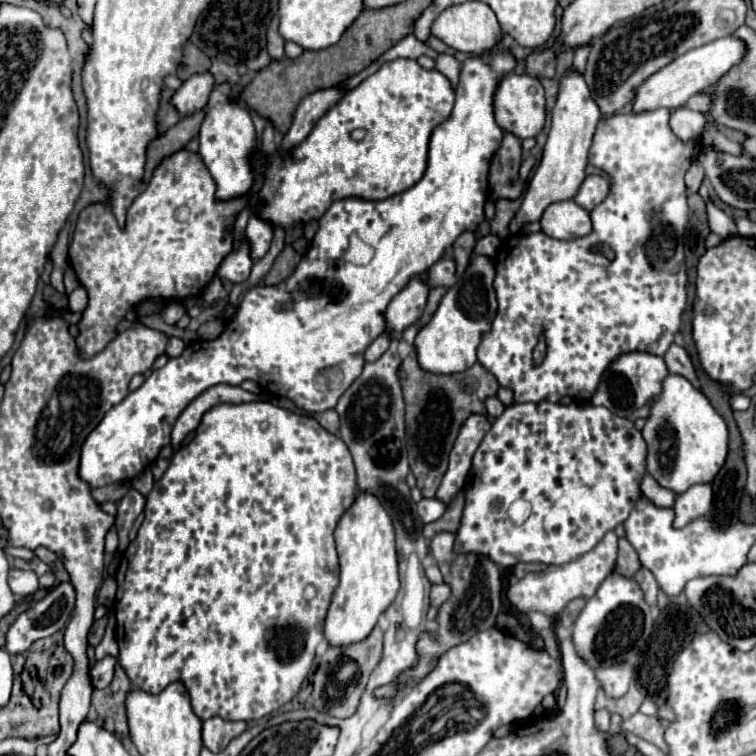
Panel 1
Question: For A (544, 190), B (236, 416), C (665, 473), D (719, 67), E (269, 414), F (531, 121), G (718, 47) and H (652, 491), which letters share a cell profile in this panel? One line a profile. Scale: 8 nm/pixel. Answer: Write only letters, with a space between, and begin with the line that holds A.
A
B E
C
D G
F
H

